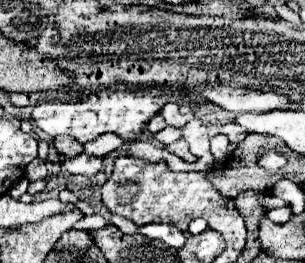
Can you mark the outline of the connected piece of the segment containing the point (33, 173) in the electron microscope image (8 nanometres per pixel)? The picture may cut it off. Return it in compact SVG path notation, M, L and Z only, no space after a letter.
M35 158L29 166L27 166L27 178L33 182L33 180L43 180L47 176L47 166L43 160Z

